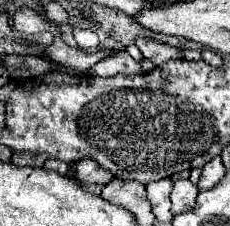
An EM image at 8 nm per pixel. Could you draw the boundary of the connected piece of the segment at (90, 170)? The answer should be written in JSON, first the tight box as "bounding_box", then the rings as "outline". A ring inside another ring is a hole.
{"bounding_box":[75,158,115,184],"outline":[[[91,158],[79,160],[77,166],[75,166],[75,172],[77,172],[77,180],[83,182],[83,184],[107,184],[115,178],[113,174],[109,174],[109,170],[101,168]]]}

